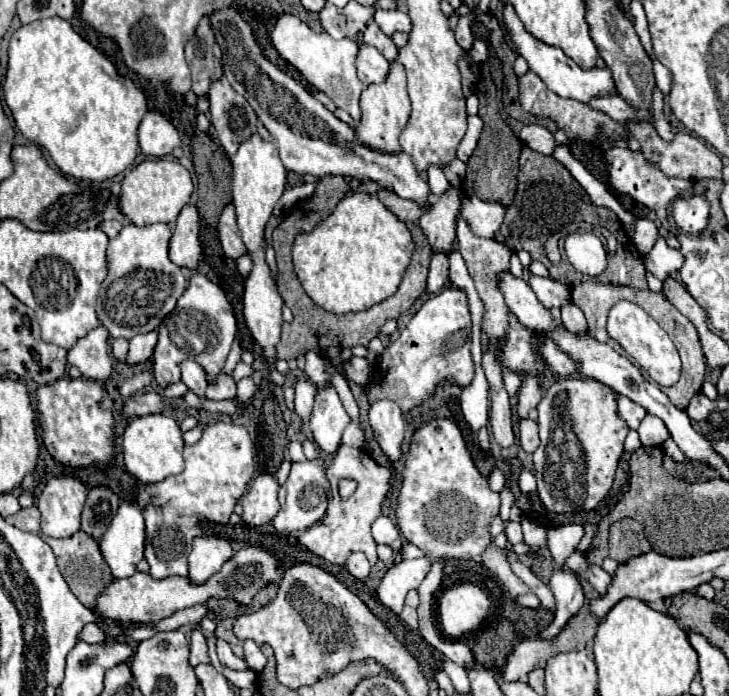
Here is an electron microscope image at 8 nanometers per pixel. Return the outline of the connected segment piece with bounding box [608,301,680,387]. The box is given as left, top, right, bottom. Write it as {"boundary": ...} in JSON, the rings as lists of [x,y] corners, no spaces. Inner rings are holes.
{"boundary":[[[629,301],[618,302],[608,314],[608,331],[610,337],[616,339],[638,363],[648,371],[648,375],[662,387],[674,385],[680,377],[680,357],[670,341],[668,333],[636,303]]]}

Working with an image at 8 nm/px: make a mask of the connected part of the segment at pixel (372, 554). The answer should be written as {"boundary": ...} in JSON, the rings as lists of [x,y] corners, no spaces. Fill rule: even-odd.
{"boundary":[[[340,445],[334,455],[322,453],[322,461],[324,461],[326,477],[330,481],[330,491],[332,491],[330,505],[328,505],[326,515],[318,523],[314,523],[312,527],[308,527],[306,531],[298,535],[298,541],[304,547],[308,547],[314,555],[324,557],[326,561],[336,563],[336,565],[344,565],[346,557],[352,551],[362,551],[366,553],[370,565],[374,567],[378,557],[376,557],[376,543],[370,535],[370,525],[382,511],[382,501],[388,493],[390,471],[386,467],[380,467],[366,451],[354,449],[348,445]],[[338,473],[346,473],[346,477],[352,477],[358,481],[358,489],[346,501],[338,497]]]}

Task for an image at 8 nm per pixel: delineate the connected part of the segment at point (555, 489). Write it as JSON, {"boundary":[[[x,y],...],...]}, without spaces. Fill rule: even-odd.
{"boundary":[[[580,375],[560,377],[544,391],[538,407],[540,425],[540,445],[534,451],[534,471],[538,479],[538,497],[548,511],[554,513],[574,513],[594,509],[610,491],[618,461],[624,453],[624,441],[628,435],[628,425],[618,417],[618,391],[612,387]]]}

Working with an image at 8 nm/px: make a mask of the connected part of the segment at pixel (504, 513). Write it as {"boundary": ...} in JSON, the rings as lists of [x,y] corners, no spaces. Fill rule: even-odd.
{"boundary":[[[505,487],[500,492],[501,506],[499,516],[504,521],[504,529],[506,528],[510,516],[512,505],[515,503],[515,497],[509,487]]]}

